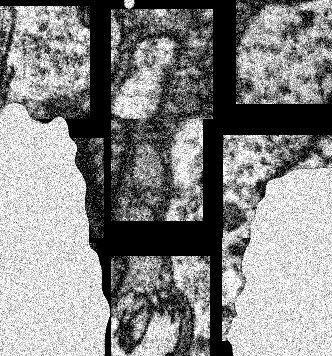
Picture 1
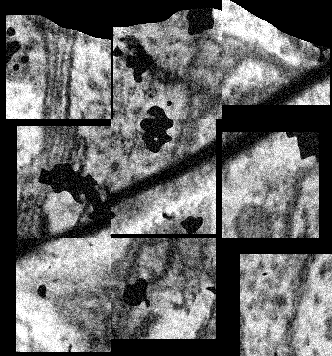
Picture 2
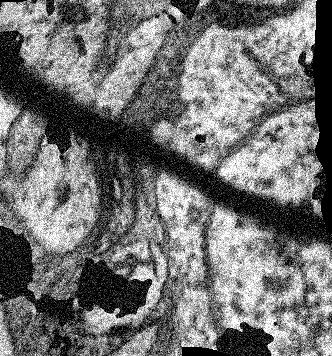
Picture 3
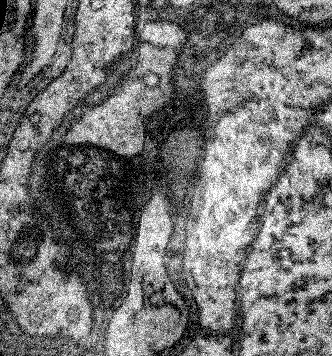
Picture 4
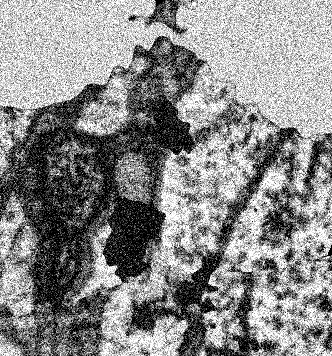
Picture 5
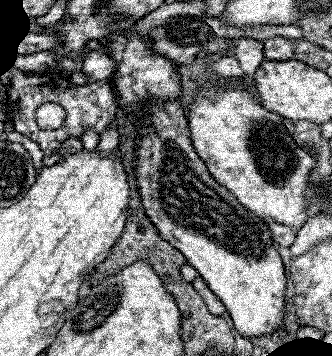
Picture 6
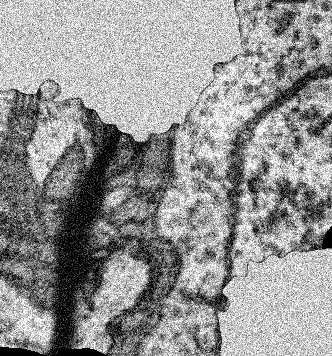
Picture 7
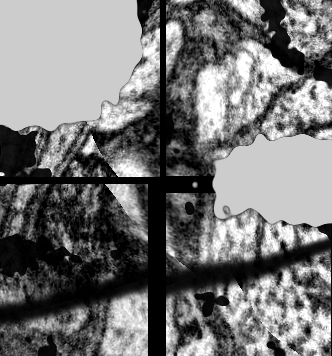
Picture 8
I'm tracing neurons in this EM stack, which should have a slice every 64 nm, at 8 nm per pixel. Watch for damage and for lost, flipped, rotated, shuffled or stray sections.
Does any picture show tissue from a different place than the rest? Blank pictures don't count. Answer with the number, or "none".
6

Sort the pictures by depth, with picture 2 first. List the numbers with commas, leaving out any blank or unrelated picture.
2, 3, 1, 7, 5, 4, 8

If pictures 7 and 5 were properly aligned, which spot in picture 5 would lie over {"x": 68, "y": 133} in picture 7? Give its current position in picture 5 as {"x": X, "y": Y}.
{"x": 5, "y": 168}

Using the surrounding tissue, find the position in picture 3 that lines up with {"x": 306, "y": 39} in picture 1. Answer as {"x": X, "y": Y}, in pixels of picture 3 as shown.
{"x": 238, "y": 64}

